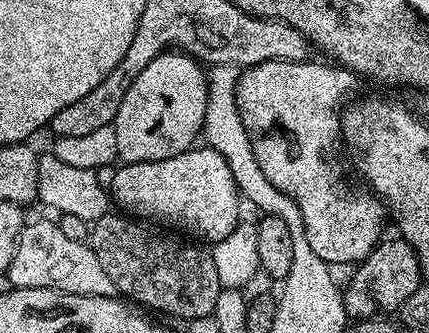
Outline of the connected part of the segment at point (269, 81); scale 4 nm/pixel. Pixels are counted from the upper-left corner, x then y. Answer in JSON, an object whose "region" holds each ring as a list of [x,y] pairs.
{"region":[[[282,58],[279,60],[271,60],[270,62],[260,62],[259,64],[255,64],[254,66],[246,66],[244,69],[240,71],[240,78],[238,80],[237,86],[237,104],[239,108],[239,116],[243,116],[243,124],[247,128],[247,136],[251,140],[251,144],[253,145],[253,151],[255,152],[255,160],[259,160],[259,168],[263,168],[263,174],[267,176],[267,180],[271,180],[271,184],[275,184],[275,188],[279,188],[281,192],[287,194],[290,198],[292,198],[295,203],[299,206],[300,215],[303,216],[303,228],[307,232],[307,241],[311,243],[311,248],[315,252],[315,256],[319,256],[319,260],[323,260],[324,262],[328,262],[330,267],[338,268],[337,266],[349,266],[352,267],[354,264],[359,264],[363,259],[369,255],[370,252],[374,250],[377,246],[378,242],[382,241],[383,233],[381,234],[381,229],[384,228],[385,222],[387,223],[387,211],[385,208],[385,203],[381,201],[380,198],[374,196],[372,193],[366,192],[364,194],[363,191],[357,190],[354,194],[348,194],[347,191],[341,190],[341,186],[337,183],[337,170],[333,167],[333,149],[336,148],[337,142],[339,146],[339,139],[341,138],[341,115],[343,113],[343,107],[358,93],[357,90],[357,81],[359,81],[358,75],[354,73],[352,70],[347,70],[343,66],[338,66],[336,64],[328,64],[329,66],[324,66],[321,62],[313,62],[314,60],[306,60],[303,62],[284,62]]]}

